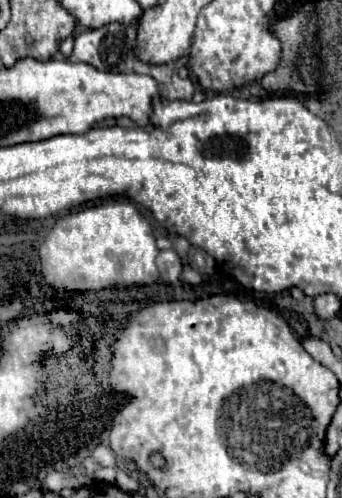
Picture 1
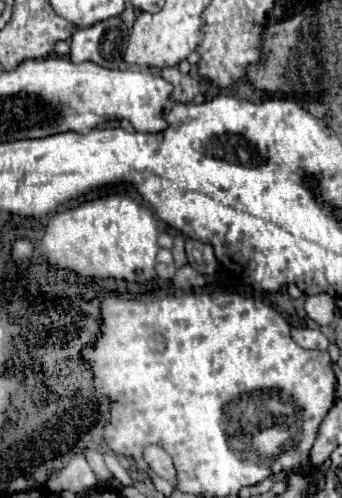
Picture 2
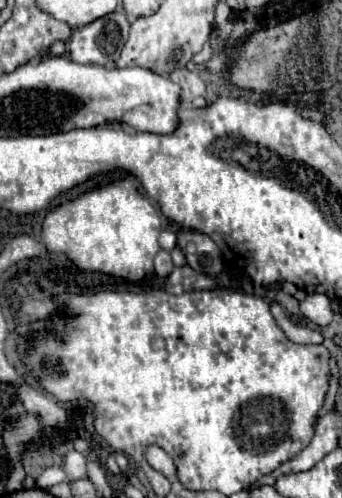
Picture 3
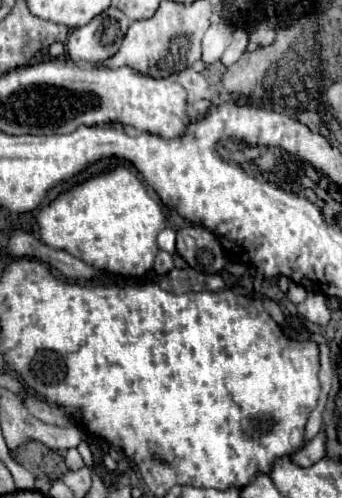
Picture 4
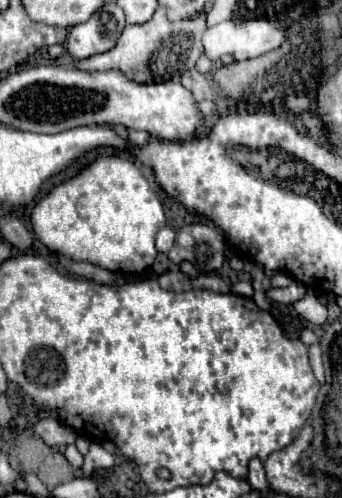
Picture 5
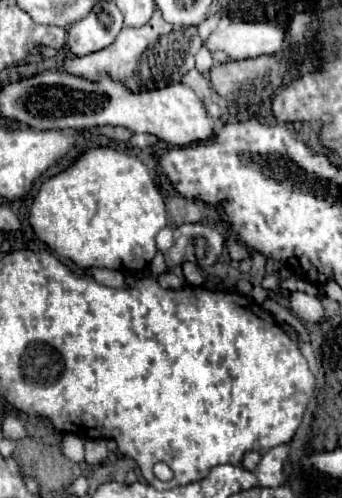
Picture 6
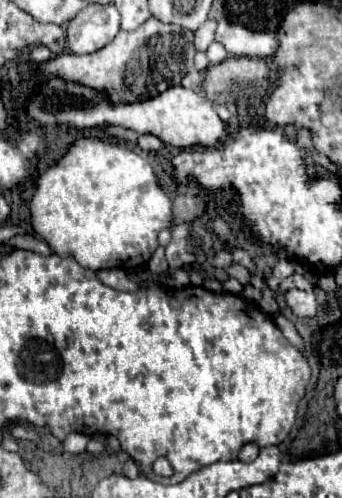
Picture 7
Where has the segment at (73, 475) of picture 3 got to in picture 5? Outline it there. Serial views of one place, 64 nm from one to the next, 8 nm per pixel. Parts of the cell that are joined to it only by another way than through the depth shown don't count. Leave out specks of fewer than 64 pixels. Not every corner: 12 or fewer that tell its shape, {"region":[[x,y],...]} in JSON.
{"region":[[74,444],[66,446],[64,456],[74,468],[80,468],[84,456]]}

